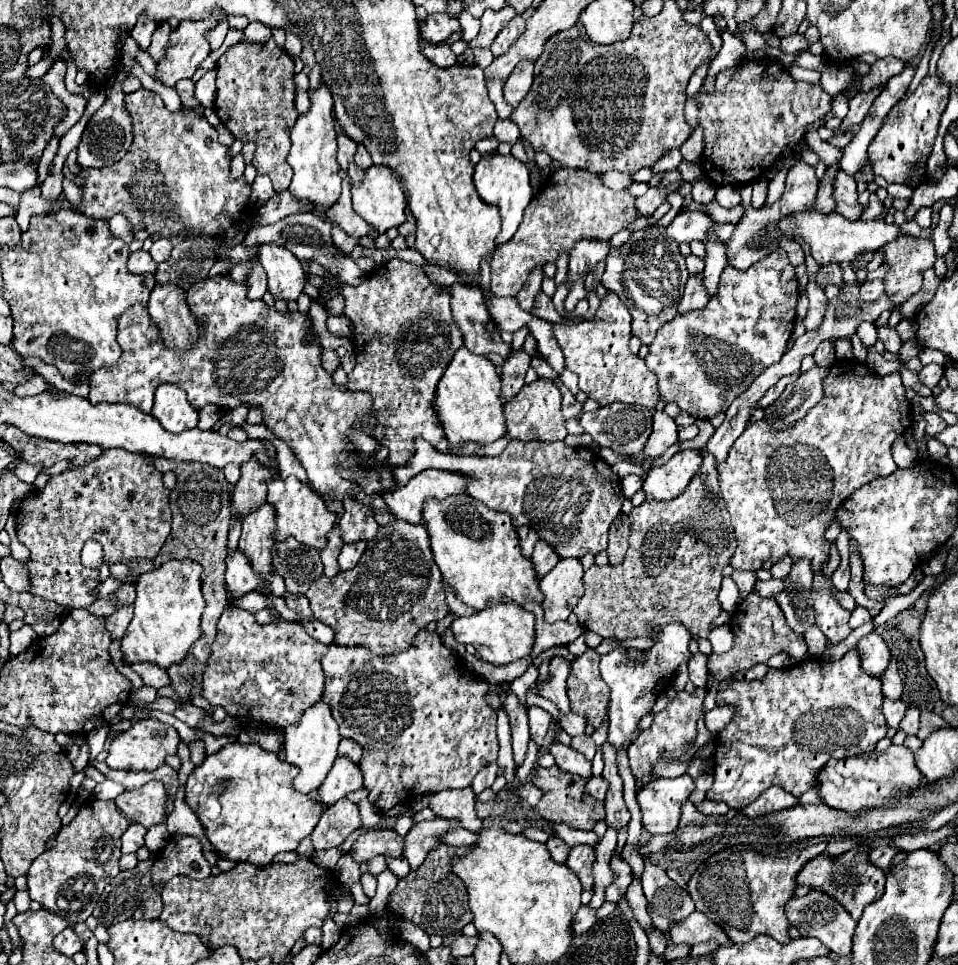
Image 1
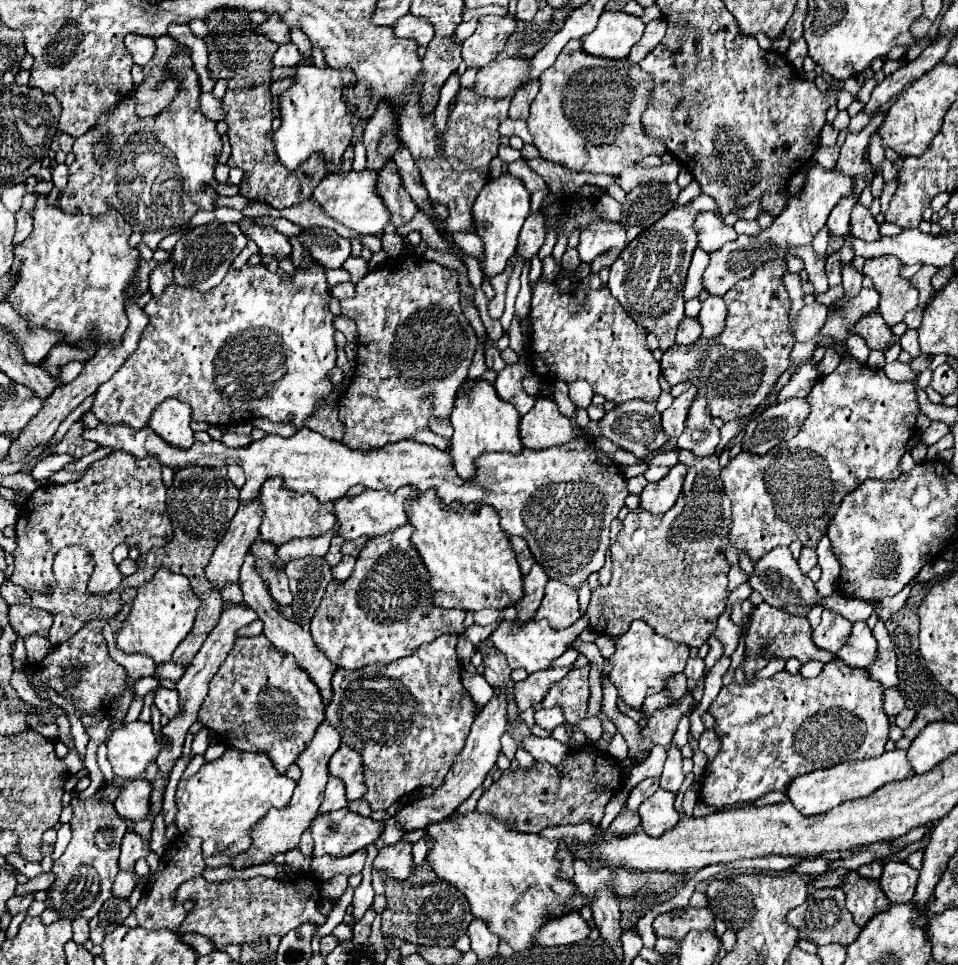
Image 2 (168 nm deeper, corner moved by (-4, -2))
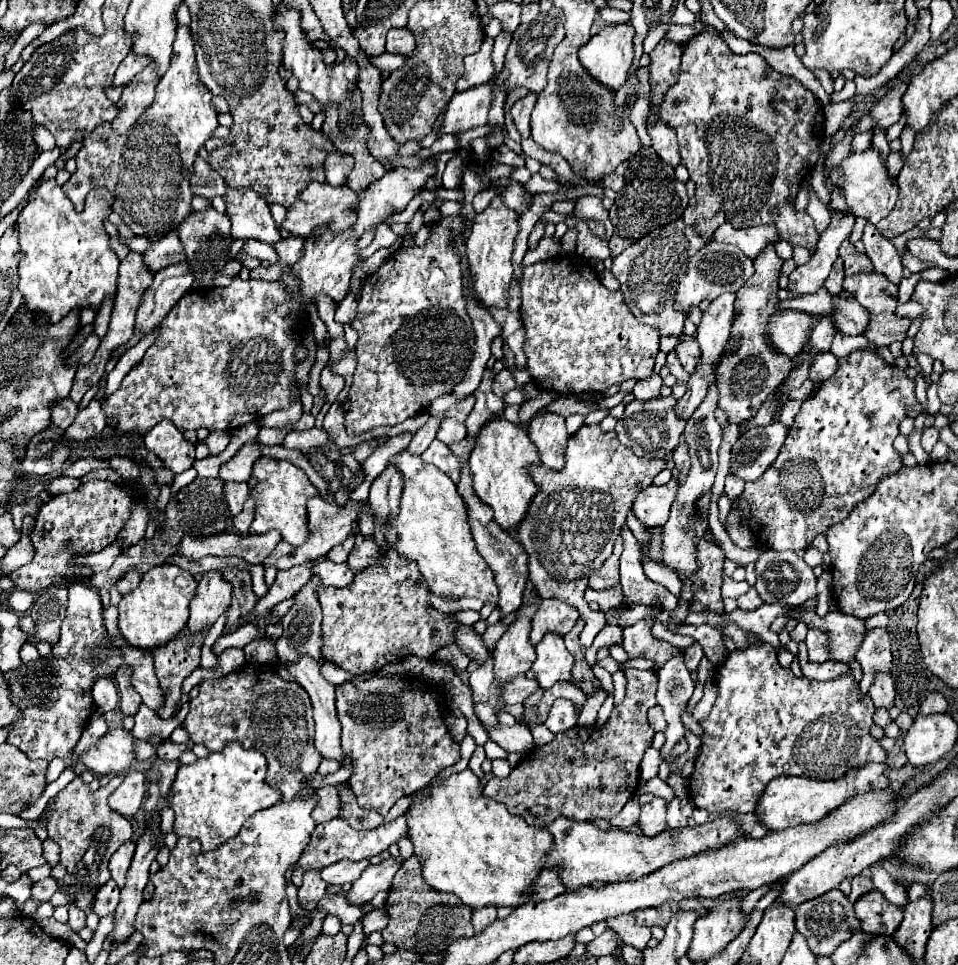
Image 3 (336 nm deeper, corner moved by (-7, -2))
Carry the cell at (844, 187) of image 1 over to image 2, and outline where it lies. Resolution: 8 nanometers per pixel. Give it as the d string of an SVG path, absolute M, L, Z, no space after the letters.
M856 203L852 209L852 217L850 217L850 235L860 237L864 241L874 241L876 237L880 237L878 233L878 223L872 217L870 209L864 207L862 203Z

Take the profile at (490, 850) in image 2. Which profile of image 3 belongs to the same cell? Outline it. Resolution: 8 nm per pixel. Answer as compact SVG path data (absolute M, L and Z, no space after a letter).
M471 769L453 773L447 779L435 779L429 785L429 795L417 799L407 809L407 837L413 843L413 851L419 857L423 879L435 891L445 891L457 895L471 909L485 905L495 907L519 907L531 899L525 889L537 879L543 869L543 861L553 845L551 833L547 829L535 829L523 821L519 815L511 815L503 803L485 797L477 775Z

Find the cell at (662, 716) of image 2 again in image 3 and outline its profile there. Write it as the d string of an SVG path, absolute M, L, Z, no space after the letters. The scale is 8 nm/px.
M659 705L651 707L647 711L647 719L649 719L649 725L655 729L655 731L665 731L667 729L667 721L665 721L665 715L663 715L663 709Z

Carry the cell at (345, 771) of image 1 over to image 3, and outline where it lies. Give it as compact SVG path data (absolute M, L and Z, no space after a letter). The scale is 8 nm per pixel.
M325 785L321 789L317 789L317 805L311 813L311 817L315 819L315 823L327 823L331 819L335 819L339 815L339 795L337 795L337 787L335 785Z

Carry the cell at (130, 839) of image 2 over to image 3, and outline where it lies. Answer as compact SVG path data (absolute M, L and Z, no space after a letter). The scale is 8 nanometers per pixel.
M127 841L123 843L111 857L109 861L109 871L111 871L111 879L123 887L123 881L125 881L125 875L127 875L127 869L131 865L131 857L135 853L135 843L133 841Z

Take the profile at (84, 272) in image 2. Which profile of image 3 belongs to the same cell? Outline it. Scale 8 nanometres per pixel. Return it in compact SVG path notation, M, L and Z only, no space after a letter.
M47 179L33 191L29 205L21 211L21 215L17 219L19 249L23 253L23 257L19 261L19 291L23 293L31 311L47 313L51 317L51 321L61 321L75 307L99 309L105 297L115 295L119 259L117 259L115 251L109 249L109 237L103 227L105 219L113 213L113 209L111 209L113 201L115 201L115 195L111 191L107 191L105 187L93 189L87 195L83 211L77 213L73 203L69 201L69 197L55 183L55 179Z

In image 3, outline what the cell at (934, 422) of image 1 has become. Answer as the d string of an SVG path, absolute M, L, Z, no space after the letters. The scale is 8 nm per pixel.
M935 427L925 429L925 431L923 431L923 437L921 437L921 445L923 445L923 449L925 449L927 453L931 453L933 445L937 443L937 439L939 439L939 431L937 431Z

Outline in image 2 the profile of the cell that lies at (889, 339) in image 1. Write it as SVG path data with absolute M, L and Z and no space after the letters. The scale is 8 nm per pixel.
M868 315L864 319L860 319L854 329L856 335L860 335L870 349L888 349L892 343L892 331L890 327L884 323L884 319L880 315Z

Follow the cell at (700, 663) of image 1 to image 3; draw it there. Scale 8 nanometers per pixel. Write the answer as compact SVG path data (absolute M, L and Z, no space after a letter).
M693 643L685 649L685 665L689 671L697 671L701 659L703 659L703 649L699 643Z

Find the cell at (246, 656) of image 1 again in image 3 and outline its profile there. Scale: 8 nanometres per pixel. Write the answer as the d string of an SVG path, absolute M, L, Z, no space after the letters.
M245 665L221 681L201 683L199 695L189 701L189 715L183 721L183 729L189 741L201 743L209 751L219 751L231 741L261 751L269 767L265 783L281 791L281 801L313 793L307 781L323 757L313 747L311 701L301 685L283 681L269 665Z

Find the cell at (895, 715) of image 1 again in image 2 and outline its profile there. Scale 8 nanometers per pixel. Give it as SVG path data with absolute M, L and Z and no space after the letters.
M886 689L886 693L884 693L884 711L886 711L886 715L896 717L904 707L906 705L904 705L904 699L898 693L898 689Z

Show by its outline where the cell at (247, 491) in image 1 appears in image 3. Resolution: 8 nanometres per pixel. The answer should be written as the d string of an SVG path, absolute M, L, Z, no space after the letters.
M209 571L201 577L197 593L189 603L189 621L177 637L195 635L203 629L211 629L213 623L229 609L231 585L219 577L219 571Z

